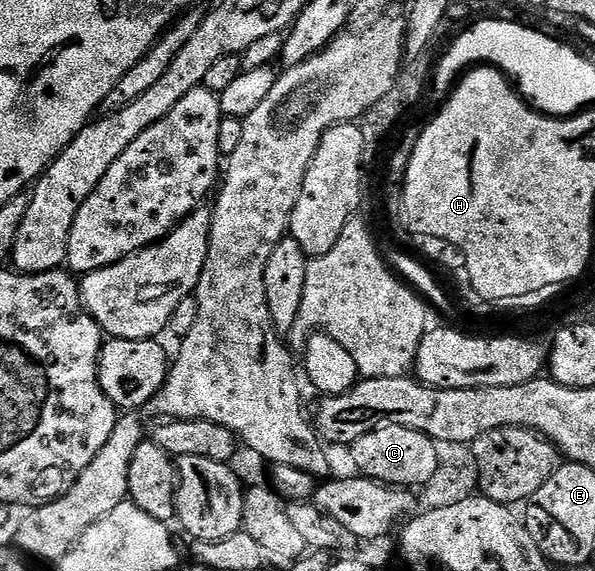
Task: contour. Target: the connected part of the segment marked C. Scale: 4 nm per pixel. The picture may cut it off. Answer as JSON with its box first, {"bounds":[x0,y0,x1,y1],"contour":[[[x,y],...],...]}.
{"bounds":[351,426,443,486],"contour":[[[387,426],[363,434],[351,445],[353,464],[358,473],[371,480],[380,480],[383,484],[394,486],[414,486],[425,484],[433,475],[438,475],[443,464],[443,456],[439,445],[427,434],[419,430],[411,430],[407,426]]]}

